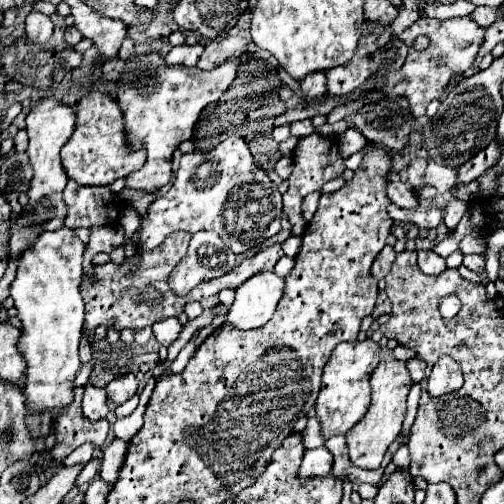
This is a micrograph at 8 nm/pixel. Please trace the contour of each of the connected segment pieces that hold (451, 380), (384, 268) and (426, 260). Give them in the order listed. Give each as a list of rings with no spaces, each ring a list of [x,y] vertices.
[[[441,357],[429,375],[429,395],[431,397],[439,397],[443,393],[451,393],[457,391],[463,385],[463,375],[456,361],[451,357]]]
[[[385,245],[383,251],[381,251],[381,253],[375,257],[375,261],[373,261],[373,267],[371,267],[373,277],[375,277],[375,279],[383,279],[383,277],[389,273],[393,261],[395,261],[395,251],[393,251],[391,245]]]
[[[433,249],[417,251],[417,265],[425,275],[437,275],[437,273],[445,271],[445,259],[441,255],[437,255]]]

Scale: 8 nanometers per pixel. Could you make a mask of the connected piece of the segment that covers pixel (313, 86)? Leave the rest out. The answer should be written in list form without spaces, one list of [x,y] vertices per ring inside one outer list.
[[[315,71],[313,75],[307,75],[301,83],[299,83],[301,91],[305,97],[309,99],[321,99],[327,95],[325,91],[325,73],[323,71]]]

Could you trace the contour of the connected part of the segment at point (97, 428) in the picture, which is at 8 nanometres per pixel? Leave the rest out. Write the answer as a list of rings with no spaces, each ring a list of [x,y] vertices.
[[[85,387],[75,389],[75,401],[65,407],[53,421],[53,431],[57,437],[55,447],[51,449],[51,457],[57,461],[63,461],[73,449],[77,449],[83,443],[93,443],[95,447],[101,447],[107,431],[109,431],[109,421],[99,419],[99,421],[89,421],[85,419],[81,411],[81,399],[83,399]]]

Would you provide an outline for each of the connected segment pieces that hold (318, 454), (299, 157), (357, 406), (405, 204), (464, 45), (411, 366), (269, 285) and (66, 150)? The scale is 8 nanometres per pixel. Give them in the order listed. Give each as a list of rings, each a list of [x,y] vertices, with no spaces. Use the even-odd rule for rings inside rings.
[[[317,447],[317,449],[309,449],[305,451],[301,469],[299,469],[299,477],[307,479],[307,477],[325,477],[331,475],[333,469],[333,457],[329,455],[329,449],[325,447]]]
[[[319,133],[301,137],[295,151],[293,151],[293,173],[289,175],[289,189],[283,195],[283,213],[287,215],[287,219],[293,225],[293,235],[301,235],[305,231],[305,219],[301,215],[301,201],[305,195],[319,191],[323,183],[341,177],[345,171],[345,161],[339,155],[337,143],[329,137],[323,137]]]
[[[357,341],[357,343],[339,343],[325,369],[323,369],[323,383],[321,383],[321,393],[317,397],[315,409],[317,409],[317,419],[321,423],[325,439],[333,435],[345,435],[369,409],[371,403],[371,373],[379,363],[381,347],[371,341]]]
[[[391,171],[391,179],[389,179],[389,189],[387,189],[389,199],[403,209],[415,209],[417,207],[417,197],[413,193],[413,189],[409,189],[409,185],[399,181],[399,175],[395,171]]]
[[[419,17],[399,37],[409,49],[403,67],[399,71],[385,73],[383,81],[377,87],[383,89],[389,97],[399,97],[399,95],[407,97],[409,103],[411,103],[411,113],[415,117],[425,115],[425,109],[427,109],[429,101],[433,101],[433,99],[443,95],[443,87],[447,85],[447,81],[455,73],[463,73],[463,71],[467,71],[473,65],[483,37],[485,37],[485,29],[481,29],[469,17],[455,17],[455,19],[447,19],[447,21]],[[419,35],[427,35],[429,37],[429,45],[423,51],[415,49],[415,39]]]
[[[409,359],[407,361],[407,369],[409,369],[409,375],[411,375],[413,383],[419,383],[423,379],[423,375],[425,375],[425,363],[423,361]]]
[[[263,271],[247,279],[241,287],[237,287],[235,301],[225,315],[225,323],[241,329],[261,327],[271,319],[277,301],[283,295],[283,277],[273,271]]]
[[[91,91],[77,105],[77,123],[71,139],[61,149],[63,167],[69,179],[79,185],[111,185],[119,177],[127,177],[145,163],[145,151],[133,149],[127,143],[125,121],[119,103],[107,93]]]

